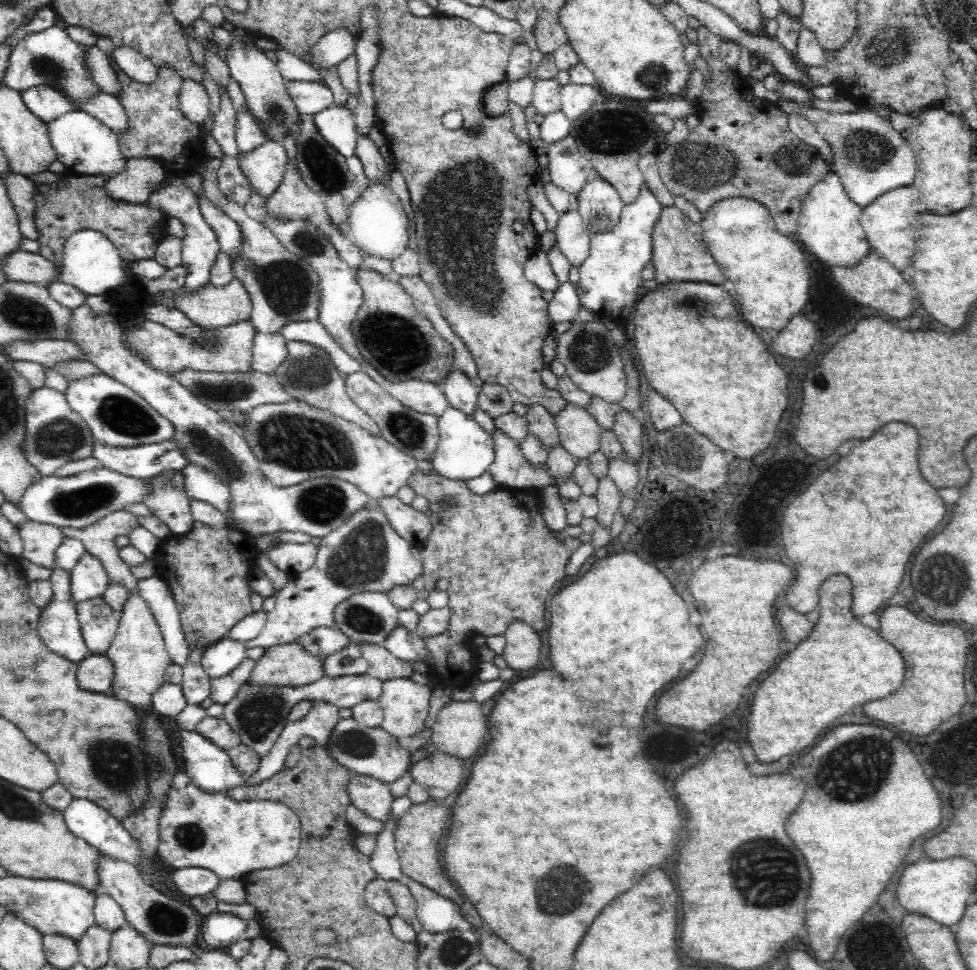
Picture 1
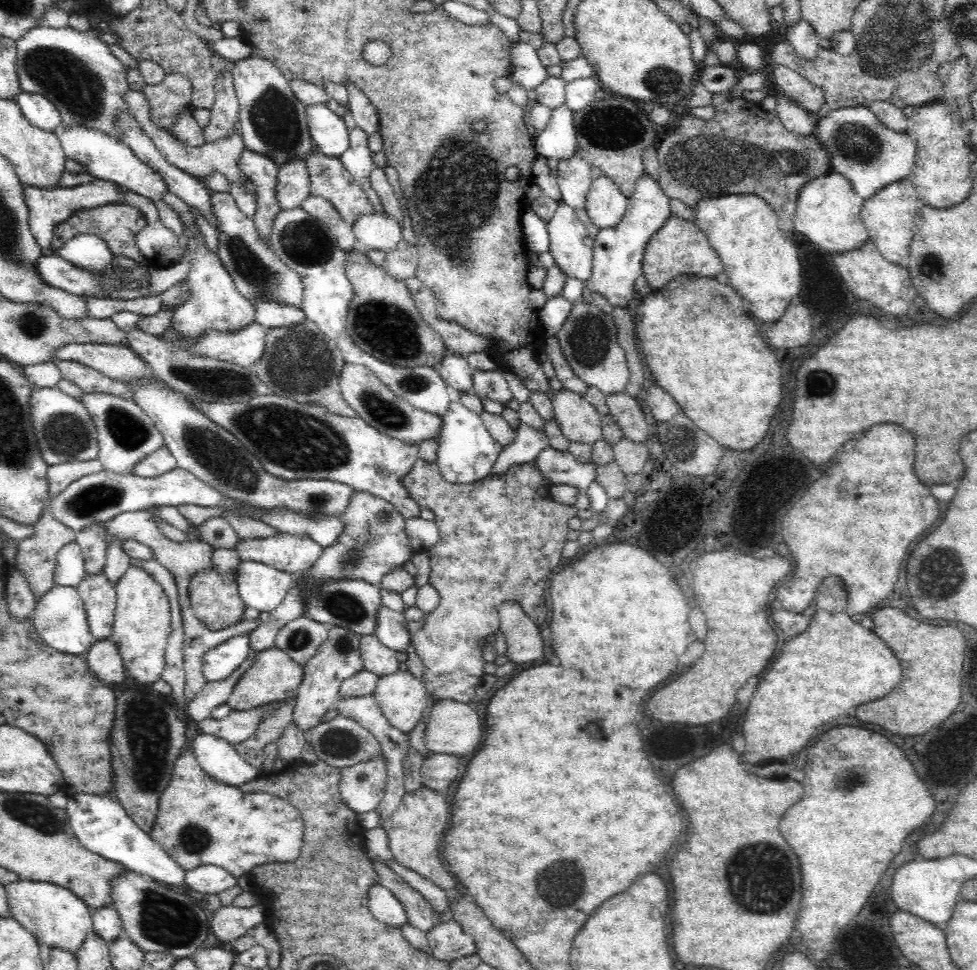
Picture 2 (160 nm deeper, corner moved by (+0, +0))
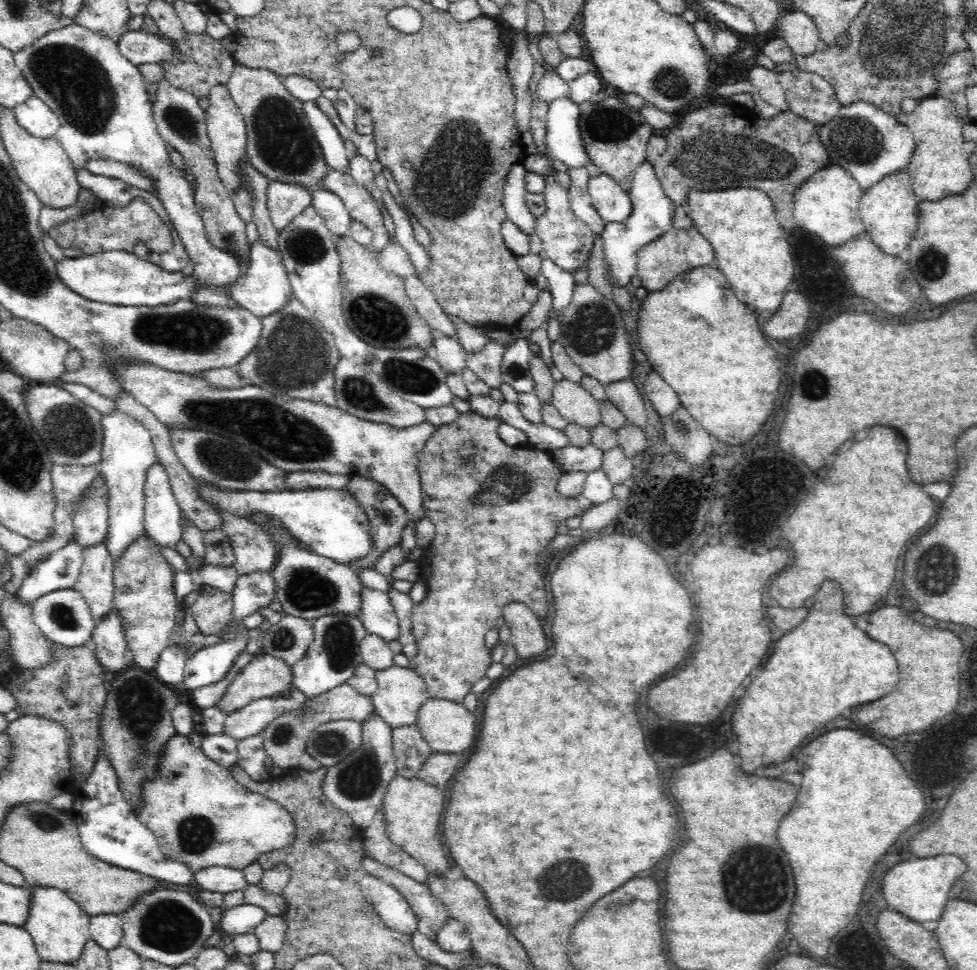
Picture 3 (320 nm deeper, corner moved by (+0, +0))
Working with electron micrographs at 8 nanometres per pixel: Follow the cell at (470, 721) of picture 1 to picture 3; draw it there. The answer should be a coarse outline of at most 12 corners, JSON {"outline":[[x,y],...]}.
{"outline":[[428,698],[415,720],[433,753],[464,752],[474,713]]}

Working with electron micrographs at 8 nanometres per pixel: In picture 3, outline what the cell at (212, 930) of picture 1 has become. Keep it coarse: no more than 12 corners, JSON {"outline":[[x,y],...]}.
{"outline":[[253,904],[224,909],[224,936],[253,931],[266,911]]}

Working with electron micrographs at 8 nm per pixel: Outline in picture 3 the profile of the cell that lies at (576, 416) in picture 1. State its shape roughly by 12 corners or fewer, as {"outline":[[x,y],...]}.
{"outline":[[556,380],[550,401],[567,422],[601,422],[599,401],[579,382]]}

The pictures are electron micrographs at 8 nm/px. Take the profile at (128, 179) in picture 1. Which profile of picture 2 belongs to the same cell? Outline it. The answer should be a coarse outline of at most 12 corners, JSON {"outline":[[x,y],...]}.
{"outline":[[102,179],[50,190],[23,184],[29,227],[42,249],[80,209],[120,200]]}

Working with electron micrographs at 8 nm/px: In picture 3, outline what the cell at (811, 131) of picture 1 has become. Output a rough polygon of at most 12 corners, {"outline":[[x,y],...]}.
{"outline":[[756,66],[747,82],[764,102],[788,110],[776,73]]}

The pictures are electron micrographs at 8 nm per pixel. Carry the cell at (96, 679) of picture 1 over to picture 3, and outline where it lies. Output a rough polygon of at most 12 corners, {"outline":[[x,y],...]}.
{"outline":[[113,606],[97,622],[95,658],[116,673],[131,665],[124,625]]}

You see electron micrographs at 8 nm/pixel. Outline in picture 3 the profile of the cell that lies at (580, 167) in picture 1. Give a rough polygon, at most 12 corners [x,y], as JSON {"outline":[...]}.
{"outline":[[572,167],[567,191],[575,215],[594,234],[606,222],[595,210],[587,191],[586,167]]}

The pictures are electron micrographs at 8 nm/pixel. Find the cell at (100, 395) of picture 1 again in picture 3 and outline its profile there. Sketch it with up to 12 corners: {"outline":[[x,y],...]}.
{"outline":[[120,411],[101,420],[106,547],[120,559],[145,534],[148,429]]}

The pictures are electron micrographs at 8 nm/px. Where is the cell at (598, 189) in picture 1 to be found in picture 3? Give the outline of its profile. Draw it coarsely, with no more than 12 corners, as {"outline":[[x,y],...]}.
{"outline":[[611,176],[588,178],[587,191],[603,222],[621,223],[633,206]]}

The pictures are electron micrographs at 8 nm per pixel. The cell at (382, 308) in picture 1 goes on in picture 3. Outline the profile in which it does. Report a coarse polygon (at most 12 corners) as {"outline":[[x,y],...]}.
{"outline":[[334,237],[345,322],[374,347],[431,351],[403,278]]}

